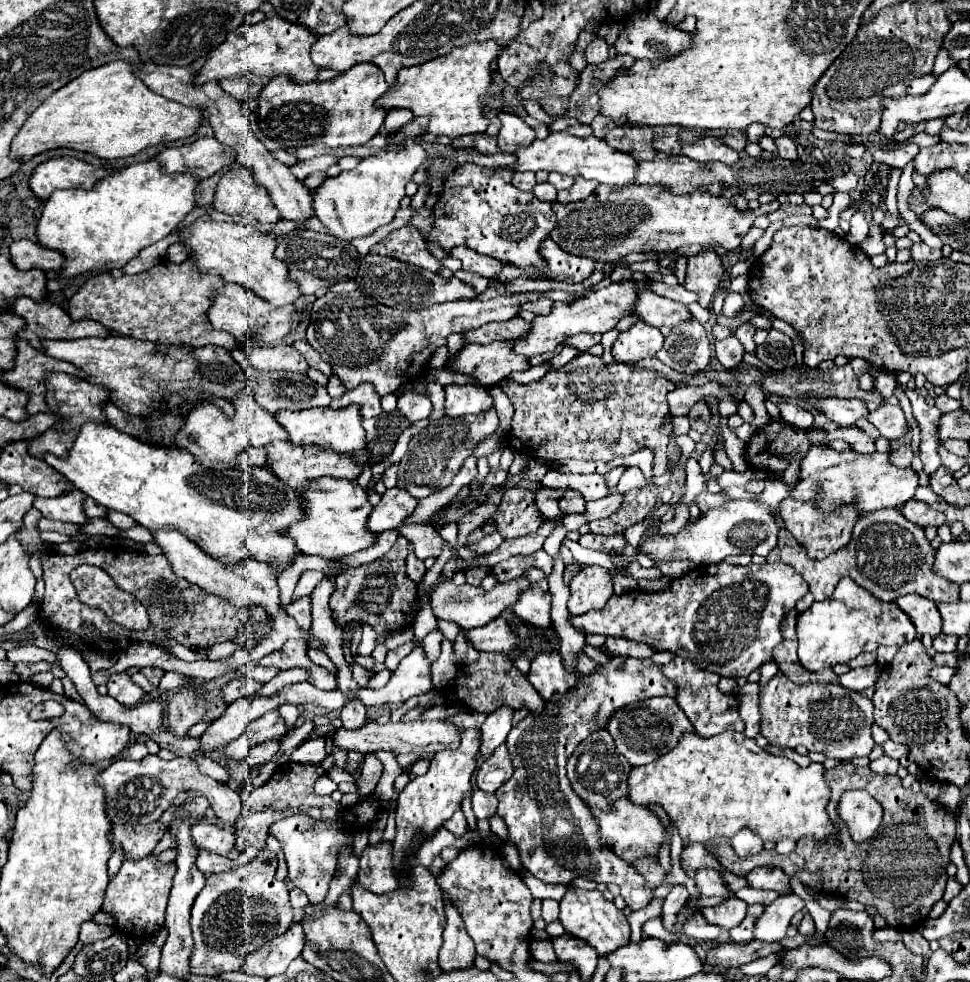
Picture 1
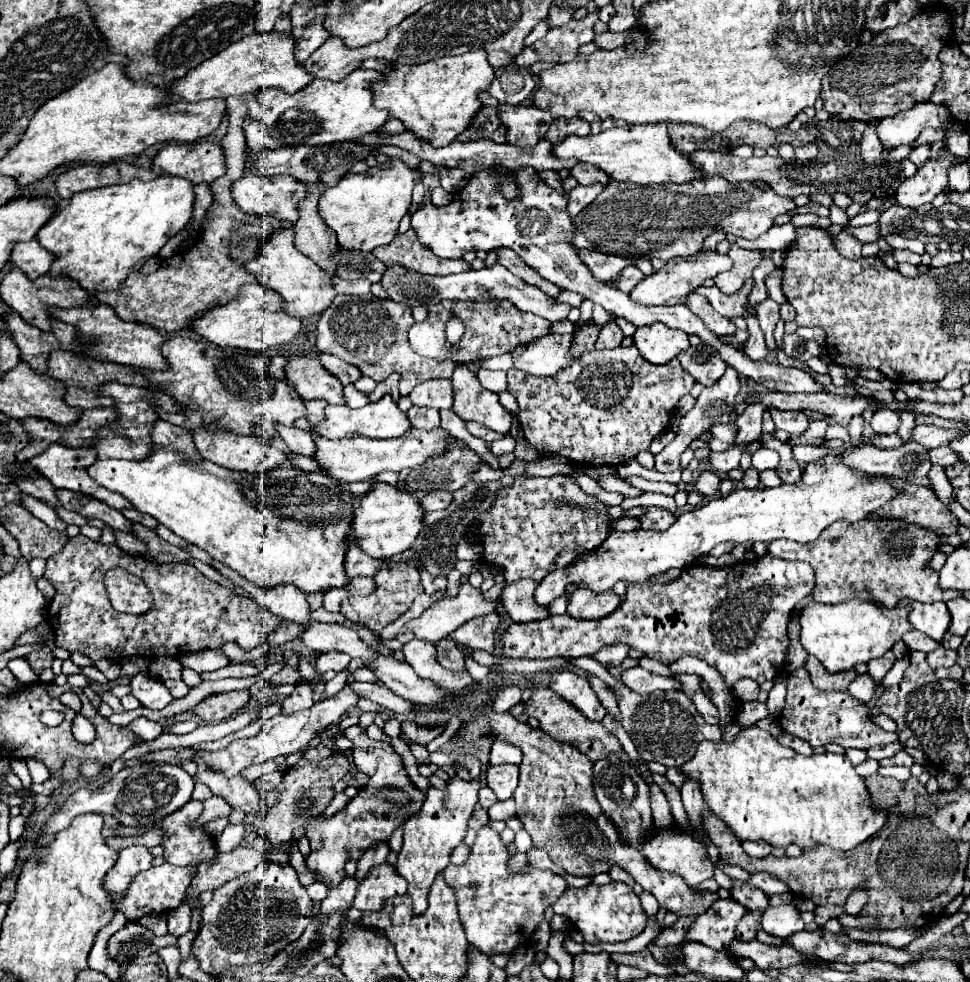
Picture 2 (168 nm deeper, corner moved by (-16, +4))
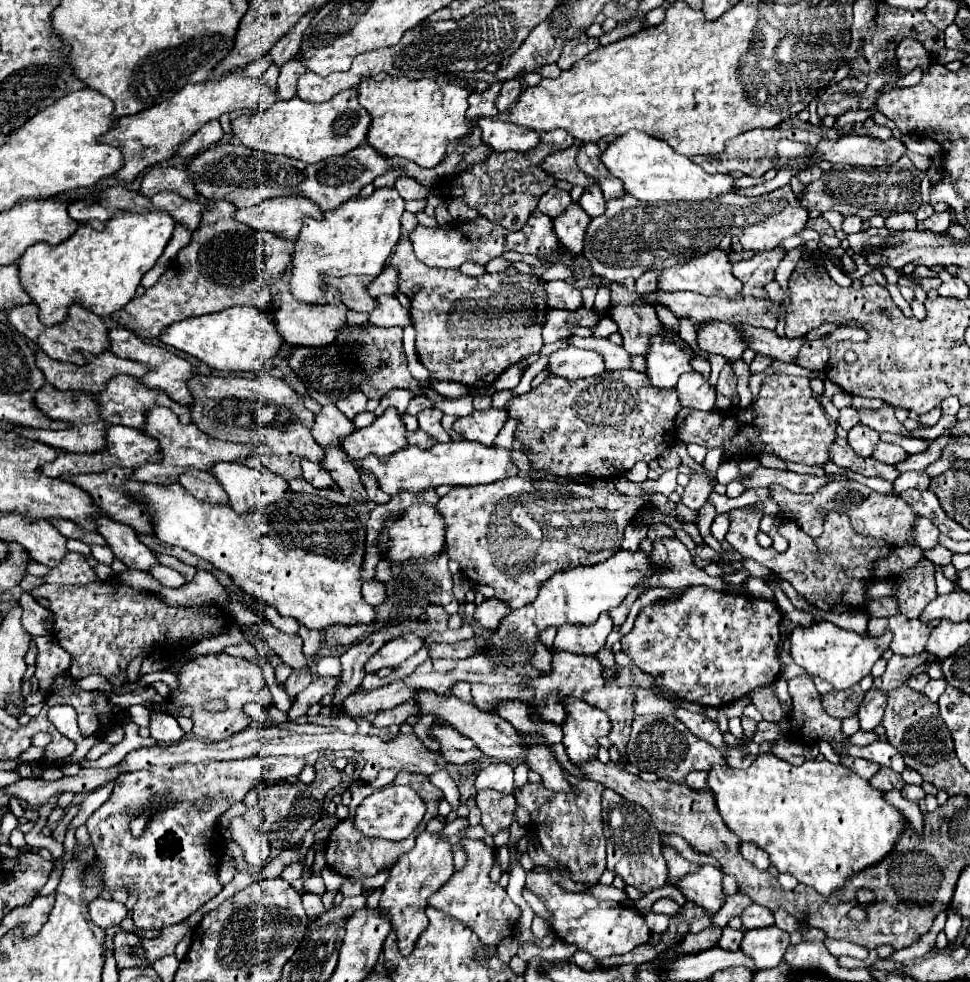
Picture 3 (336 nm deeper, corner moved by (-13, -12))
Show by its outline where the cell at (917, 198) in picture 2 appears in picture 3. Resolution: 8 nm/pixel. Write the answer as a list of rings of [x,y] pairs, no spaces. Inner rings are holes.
[[[897,212],[891,214],[889,218],[885,218],[885,226],[893,228],[893,230],[913,230],[917,224],[915,214],[913,212]]]

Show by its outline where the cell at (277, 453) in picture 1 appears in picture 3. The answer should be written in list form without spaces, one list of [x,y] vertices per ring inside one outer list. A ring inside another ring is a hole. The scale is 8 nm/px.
[[[445,442],[435,444],[429,450],[407,446],[401,452],[395,452],[389,456],[389,460],[379,460],[377,456],[367,456],[361,462],[361,468],[365,468],[365,474],[377,476],[377,482],[381,484],[381,490],[387,494],[397,494],[399,490],[425,490],[431,486],[473,486],[473,484],[489,484],[501,478],[509,478],[517,474],[517,466],[511,462],[511,452],[495,446],[483,446],[479,442]]]

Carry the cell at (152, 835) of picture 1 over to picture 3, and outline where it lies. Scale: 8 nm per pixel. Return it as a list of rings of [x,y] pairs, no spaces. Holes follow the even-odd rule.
[[[95,898],[91,904],[89,904],[89,914],[91,914],[91,920],[101,926],[101,928],[107,928],[111,924],[117,924],[121,922],[125,916],[127,916],[127,908],[125,904],[117,902],[117,900],[105,900],[105,898]]]

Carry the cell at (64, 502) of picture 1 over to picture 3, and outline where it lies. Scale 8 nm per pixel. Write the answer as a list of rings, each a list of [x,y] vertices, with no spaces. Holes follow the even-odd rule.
[[[97,516],[97,518],[93,518],[93,522],[97,524],[97,532],[105,538],[105,542],[109,544],[113,554],[119,560],[123,560],[129,568],[145,572],[153,564],[157,564],[155,554],[145,544],[139,542],[133,528],[129,528],[125,524],[117,524],[105,516]]]

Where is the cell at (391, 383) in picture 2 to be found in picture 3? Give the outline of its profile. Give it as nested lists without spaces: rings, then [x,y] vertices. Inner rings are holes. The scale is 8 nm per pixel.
[[[397,388],[389,390],[389,392],[381,398],[381,402],[379,402],[377,410],[375,410],[375,416],[381,416],[381,414],[385,412],[385,408],[387,408],[387,406],[393,406],[397,412],[405,414],[407,404],[409,404],[409,400],[411,400],[411,396],[413,396],[413,392],[409,392],[409,390],[401,390],[401,388],[399,388],[399,390],[397,390]]]

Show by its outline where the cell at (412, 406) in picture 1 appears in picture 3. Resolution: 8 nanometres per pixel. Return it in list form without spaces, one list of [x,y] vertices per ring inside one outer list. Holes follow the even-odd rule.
[[[419,428],[415,432],[407,432],[407,442],[413,446],[419,446],[419,448],[431,448],[435,444],[435,438]]]

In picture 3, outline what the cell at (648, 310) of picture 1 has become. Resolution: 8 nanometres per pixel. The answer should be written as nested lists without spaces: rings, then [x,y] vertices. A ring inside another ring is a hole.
[[[721,322],[701,324],[701,328],[697,328],[697,346],[709,354],[721,354],[729,362],[737,360],[747,348],[735,328],[731,324]]]

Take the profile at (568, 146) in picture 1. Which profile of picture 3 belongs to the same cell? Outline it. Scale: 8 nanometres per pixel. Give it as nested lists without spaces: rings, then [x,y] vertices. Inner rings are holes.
[[[629,130],[601,152],[605,168],[623,182],[625,192],[645,202],[671,202],[671,200],[705,200],[717,198],[735,186],[729,174],[709,174],[701,166],[693,164],[687,156],[677,154],[669,144],[647,136],[645,132]]]

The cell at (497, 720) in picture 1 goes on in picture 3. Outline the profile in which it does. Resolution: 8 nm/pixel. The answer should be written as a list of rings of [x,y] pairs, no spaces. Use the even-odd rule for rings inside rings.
[[[491,762],[475,780],[477,788],[495,788],[499,792],[513,792],[513,766],[509,762]]]

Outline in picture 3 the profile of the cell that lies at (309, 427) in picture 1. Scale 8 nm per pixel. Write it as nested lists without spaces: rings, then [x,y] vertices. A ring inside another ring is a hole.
[[[387,408],[383,416],[375,418],[371,426],[355,430],[353,434],[345,436],[345,440],[341,440],[341,448],[345,450],[345,454],[355,460],[361,460],[369,454],[387,458],[405,446],[405,426],[395,408]]]

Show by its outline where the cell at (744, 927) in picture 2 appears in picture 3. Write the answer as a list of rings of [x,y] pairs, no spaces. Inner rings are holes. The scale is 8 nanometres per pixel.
[[[723,928],[723,936],[719,940],[719,946],[725,950],[739,950],[741,948],[741,940],[743,940],[743,932],[741,930],[733,930],[733,928]]]

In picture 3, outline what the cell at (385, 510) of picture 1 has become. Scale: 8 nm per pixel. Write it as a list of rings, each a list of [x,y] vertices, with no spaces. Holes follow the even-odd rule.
[[[513,476],[513,478],[503,478],[491,484],[483,484],[483,486],[469,486],[469,488],[453,488],[449,494],[445,494],[439,504],[435,506],[443,520],[445,520],[445,532],[447,532],[447,554],[451,560],[461,564],[461,570],[465,572],[465,576],[477,584],[489,584],[495,590],[495,598],[509,602],[511,608],[523,608],[525,604],[533,602],[537,596],[537,588],[555,572],[561,570],[569,570],[575,566],[591,566],[597,564],[605,558],[609,558],[613,552],[617,552],[621,548],[621,540],[623,540],[623,528],[627,526],[627,522],[633,518],[635,510],[645,506],[647,496],[639,496],[639,498],[629,498],[623,496],[615,490],[613,480],[595,480],[595,486],[585,486],[585,484],[557,484],[557,482],[549,482],[549,480],[529,480],[529,478],[521,478],[521,476]]]

